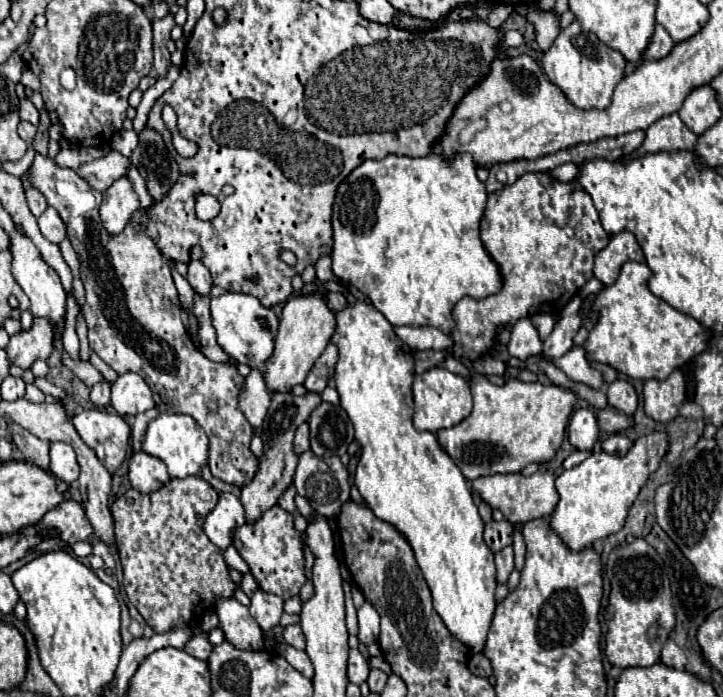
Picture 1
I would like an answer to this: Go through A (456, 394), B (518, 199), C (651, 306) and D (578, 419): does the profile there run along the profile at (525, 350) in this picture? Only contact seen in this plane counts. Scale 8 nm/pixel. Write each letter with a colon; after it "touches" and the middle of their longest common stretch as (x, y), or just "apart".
A: apart
B: touches (521, 318)
C: apart
D: apart

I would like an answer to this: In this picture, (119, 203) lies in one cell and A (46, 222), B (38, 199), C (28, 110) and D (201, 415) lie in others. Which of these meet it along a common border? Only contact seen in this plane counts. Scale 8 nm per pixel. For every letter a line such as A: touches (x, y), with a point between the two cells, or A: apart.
A: apart
B: apart
C: apart
D: touches (103, 221)

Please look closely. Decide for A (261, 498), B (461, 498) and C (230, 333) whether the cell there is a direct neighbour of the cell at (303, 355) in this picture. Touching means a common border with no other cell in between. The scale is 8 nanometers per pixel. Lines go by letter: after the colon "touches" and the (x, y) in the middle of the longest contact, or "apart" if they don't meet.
A: touches (280, 392)
B: touches (335, 326)
C: touches (274, 343)

